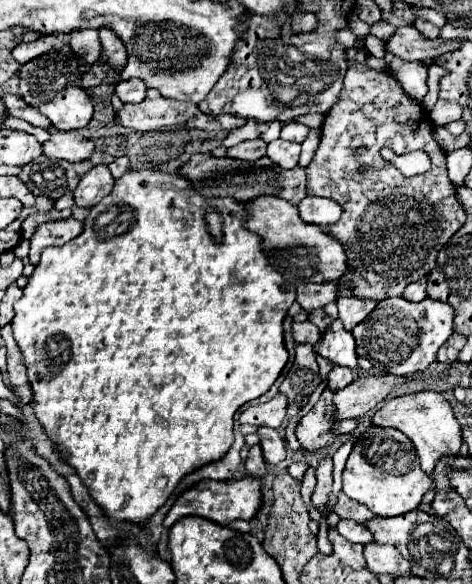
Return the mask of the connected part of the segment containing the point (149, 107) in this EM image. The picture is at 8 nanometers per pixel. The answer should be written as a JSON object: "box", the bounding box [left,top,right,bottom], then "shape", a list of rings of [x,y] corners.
{"box":[115,89,247,131],"shape":[[[149,89],[147,91],[147,97],[137,103],[137,105],[123,105],[121,113],[115,117],[121,125],[125,127],[131,127],[135,131],[159,131],[163,127],[187,127],[187,129],[205,129],[209,131],[215,125],[219,125],[219,129],[225,129],[225,131],[231,131],[231,129],[237,129],[241,127],[243,123],[247,123],[243,117],[235,117],[235,115],[219,115],[215,119],[209,119],[209,115],[203,115],[203,111],[199,111],[199,107],[195,103],[187,103],[187,101],[173,101],[173,99],[163,99],[159,95],[159,91],[155,89]]]}

